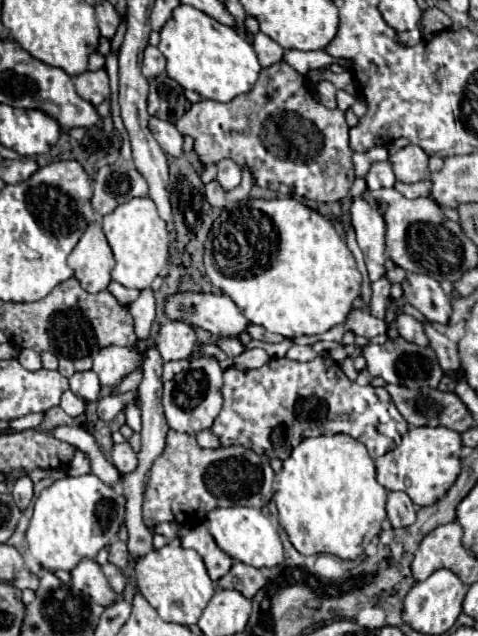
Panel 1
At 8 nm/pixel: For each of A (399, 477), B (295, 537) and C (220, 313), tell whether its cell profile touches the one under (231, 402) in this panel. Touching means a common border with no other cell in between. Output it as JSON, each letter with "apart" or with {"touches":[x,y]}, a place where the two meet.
{"A":{"touches":[395,446]},"B":{"touches":[352,438]},"C":"apart"}

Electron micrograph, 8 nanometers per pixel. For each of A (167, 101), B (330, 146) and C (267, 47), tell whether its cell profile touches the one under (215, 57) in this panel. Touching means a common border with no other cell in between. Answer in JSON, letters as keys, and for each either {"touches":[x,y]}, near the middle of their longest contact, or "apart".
{"A":{"touches":[174,80]},"B":{"touches":[236,96]},"C":{"touches":[257,55]}}

